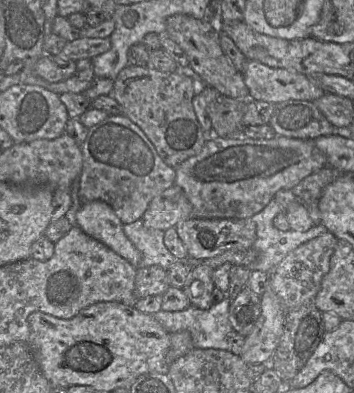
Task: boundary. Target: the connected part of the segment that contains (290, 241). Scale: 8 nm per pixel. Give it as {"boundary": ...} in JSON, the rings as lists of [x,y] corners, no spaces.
{"boundary":[[[273,199],[262,211],[251,217],[256,225],[256,240],[252,246],[256,260],[247,267],[250,271],[272,272],[290,252],[328,231],[322,223],[305,232],[278,230],[273,220],[282,212],[281,206]]]}

